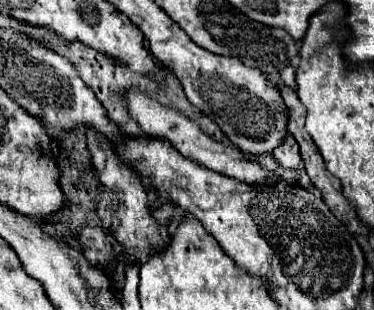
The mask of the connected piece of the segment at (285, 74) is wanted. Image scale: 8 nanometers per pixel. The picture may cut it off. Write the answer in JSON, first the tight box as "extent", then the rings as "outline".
{"extent":[280,64,296,90],"outline":[[[289,64],[287,68],[284,68],[280,72],[280,81],[285,85],[289,86],[289,88],[296,90],[296,79],[295,79],[296,67]]]}

